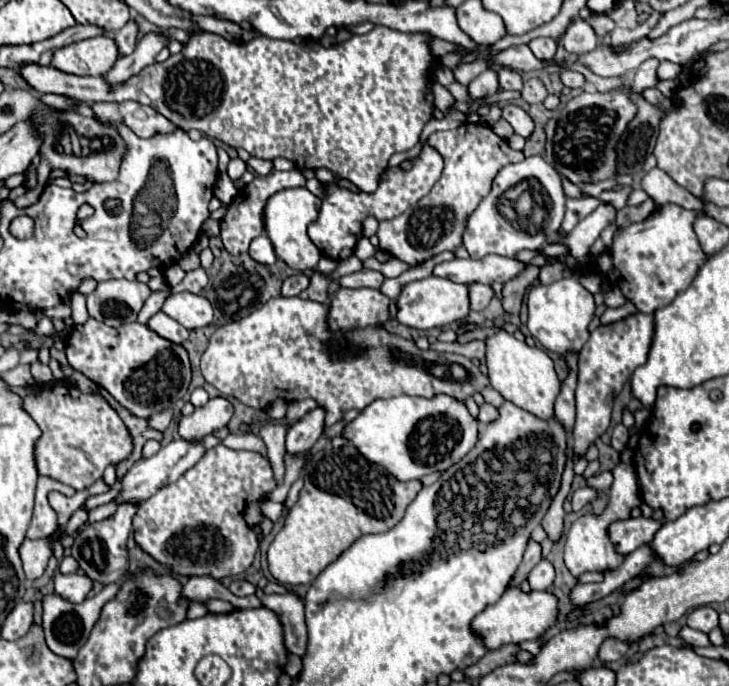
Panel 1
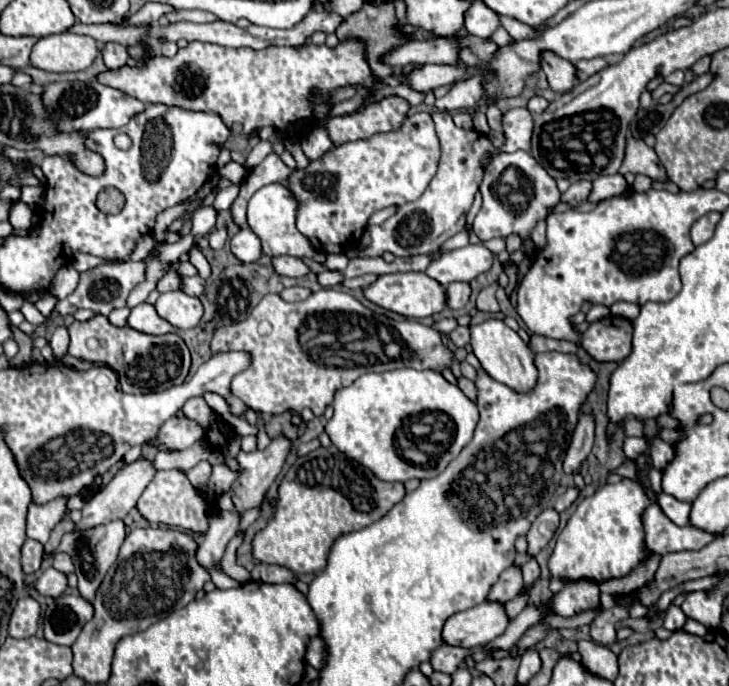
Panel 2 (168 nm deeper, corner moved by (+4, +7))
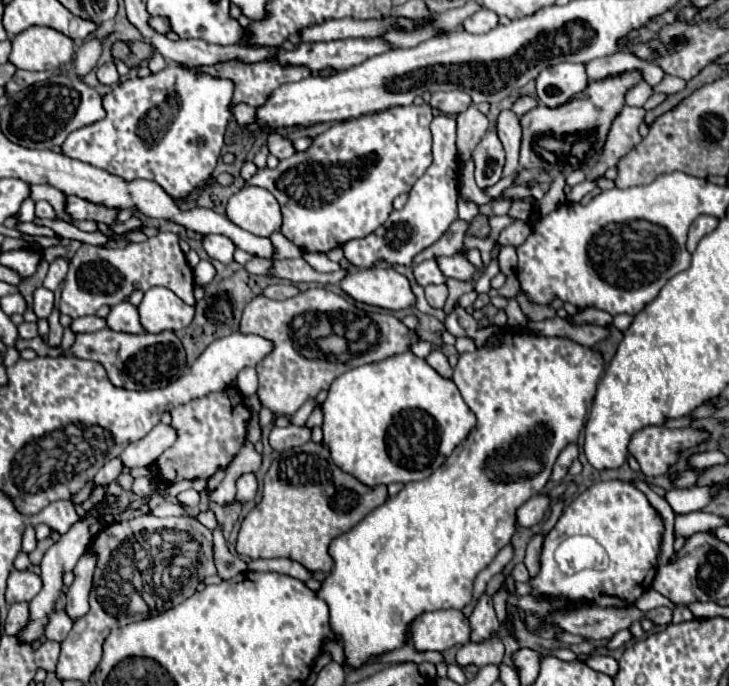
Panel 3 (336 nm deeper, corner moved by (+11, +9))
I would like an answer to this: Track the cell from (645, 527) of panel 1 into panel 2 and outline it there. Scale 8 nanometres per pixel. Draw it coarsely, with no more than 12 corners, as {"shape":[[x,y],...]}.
{"shape":[[661,493],[661,511],[679,527],[689,523],[691,503]]}

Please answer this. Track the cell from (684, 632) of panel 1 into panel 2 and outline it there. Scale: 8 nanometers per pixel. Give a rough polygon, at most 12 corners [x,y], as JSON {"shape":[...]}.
{"shape":[[675,605],[665,611],[663,625],[669,631],[683,629],[687,617]]}

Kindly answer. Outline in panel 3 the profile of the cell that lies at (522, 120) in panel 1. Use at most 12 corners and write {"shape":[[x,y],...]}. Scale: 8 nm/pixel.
{"shape":[[512,111],[498,115],[498,137],[506,151],[504,177],[519,171],[520,119]]}

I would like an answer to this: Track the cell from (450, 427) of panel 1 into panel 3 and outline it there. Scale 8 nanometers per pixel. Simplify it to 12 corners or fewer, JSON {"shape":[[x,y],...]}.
{"shape":[[408,351],[342,373],[322,429],[374,487],[430,477],[476,415]]}

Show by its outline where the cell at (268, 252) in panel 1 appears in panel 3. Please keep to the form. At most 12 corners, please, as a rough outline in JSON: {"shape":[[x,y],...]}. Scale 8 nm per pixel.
{"shape":[[206,235],[202,247],[212,259],[232,263],[236,247],[224,235]]}

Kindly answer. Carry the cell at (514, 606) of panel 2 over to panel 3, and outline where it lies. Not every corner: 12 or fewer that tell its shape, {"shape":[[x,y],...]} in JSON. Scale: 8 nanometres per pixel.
{"shape":[[498,637],[466,643],[456,653],[460,667],[500,665],[504,645]]}

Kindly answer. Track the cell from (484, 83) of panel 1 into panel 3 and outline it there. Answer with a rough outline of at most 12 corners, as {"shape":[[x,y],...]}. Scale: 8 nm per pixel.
{"shape":[[464,91],[432,93],[430,105],[458,115],[472,105]]}

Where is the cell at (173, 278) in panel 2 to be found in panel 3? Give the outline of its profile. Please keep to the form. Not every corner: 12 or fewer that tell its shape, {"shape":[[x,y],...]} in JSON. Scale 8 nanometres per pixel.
{"shape":[[178,235],[82,245],[60,311],[72,319],[132,291],[168,287],[196,305]]}

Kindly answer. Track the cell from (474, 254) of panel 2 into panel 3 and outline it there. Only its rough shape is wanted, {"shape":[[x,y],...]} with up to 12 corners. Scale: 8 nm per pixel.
{"shape":[[434,259],[412,267],[416,283],[426,287],[446,281]]}

